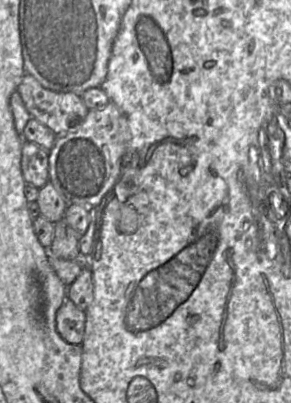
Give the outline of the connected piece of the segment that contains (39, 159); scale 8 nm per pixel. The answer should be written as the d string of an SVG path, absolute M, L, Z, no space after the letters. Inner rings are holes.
M24 140L21 152L21 171L25 182L41 188L49 180L49 150Z

